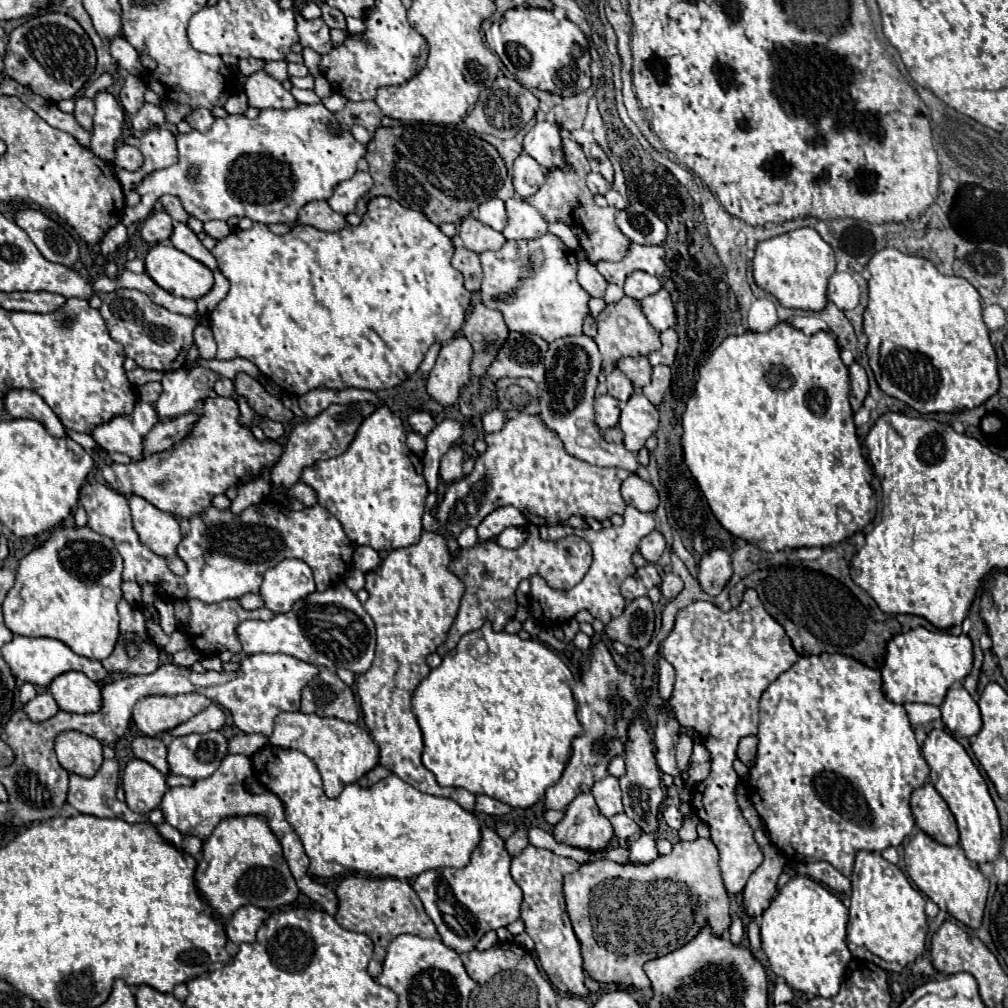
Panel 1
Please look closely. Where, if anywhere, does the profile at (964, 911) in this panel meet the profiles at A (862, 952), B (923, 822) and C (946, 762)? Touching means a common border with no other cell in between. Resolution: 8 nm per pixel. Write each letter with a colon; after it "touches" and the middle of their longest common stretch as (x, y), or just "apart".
A: touches (914, 885)
B: touches (935, 839)
C: touches (966, 856)

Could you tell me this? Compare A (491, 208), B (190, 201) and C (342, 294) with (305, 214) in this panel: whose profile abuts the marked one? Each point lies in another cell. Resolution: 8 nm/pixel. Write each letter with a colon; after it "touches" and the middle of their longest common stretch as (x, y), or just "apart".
A: apart
B: touches (306, 204)
C: touches (321, 229)

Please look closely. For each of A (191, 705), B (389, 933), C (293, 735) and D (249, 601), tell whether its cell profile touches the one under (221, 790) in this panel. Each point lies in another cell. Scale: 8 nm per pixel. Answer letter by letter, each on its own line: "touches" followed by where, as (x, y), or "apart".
A: apart
B: touches (337, 900)
C: apart
D: apart

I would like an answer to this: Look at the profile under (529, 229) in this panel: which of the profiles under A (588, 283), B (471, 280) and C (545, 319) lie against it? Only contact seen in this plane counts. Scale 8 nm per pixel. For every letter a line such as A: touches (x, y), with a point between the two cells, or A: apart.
A: apart
B: apart
C: touches (525, 239)

